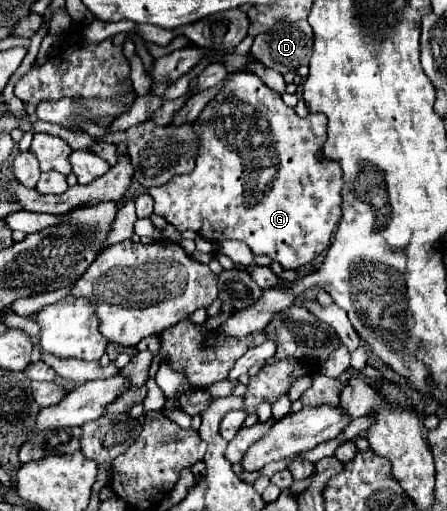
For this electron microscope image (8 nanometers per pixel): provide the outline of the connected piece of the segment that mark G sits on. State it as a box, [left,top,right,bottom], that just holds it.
[148,71,342,269]

